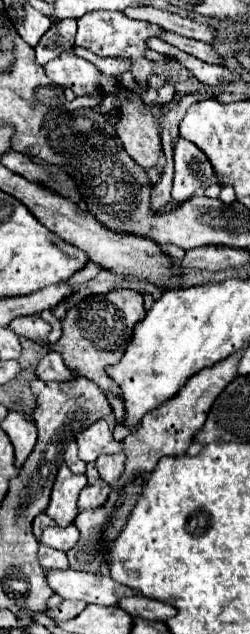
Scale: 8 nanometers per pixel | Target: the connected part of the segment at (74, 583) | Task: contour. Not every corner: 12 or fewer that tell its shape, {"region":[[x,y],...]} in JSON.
{"region":[[47,570],[61,598],[115,606],[135,590],[109,574]]}

